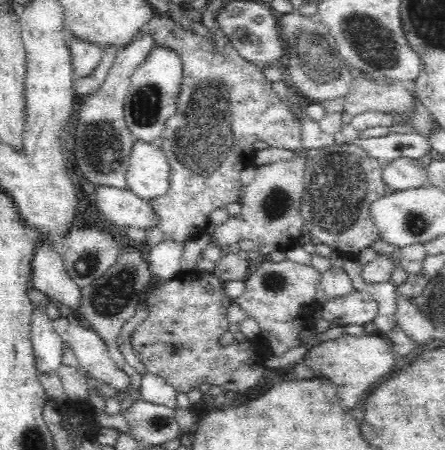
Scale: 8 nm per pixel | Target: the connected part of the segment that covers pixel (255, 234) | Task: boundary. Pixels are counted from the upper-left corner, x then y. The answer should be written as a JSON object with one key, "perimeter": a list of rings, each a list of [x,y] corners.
{"perimeter":[[[298,157],[292,162],[274,162],[257,167],[254,179],[244,186],[239,200],[243,209],[241,217],[215,226],[209,246],[233,248],[246,239],[252,241],[255,249],[264,255],[286,252],[296,246],[305,226],[305,218],[301,214],[302,196],[306,192],[304,165],[305,158]]]}

